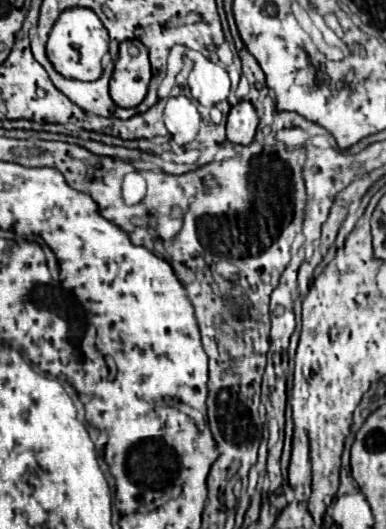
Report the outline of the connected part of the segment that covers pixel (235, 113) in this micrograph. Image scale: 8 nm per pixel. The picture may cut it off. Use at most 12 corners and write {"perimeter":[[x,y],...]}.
{"perimeter":[[252,103],[230,109],[226,137],[238,145],[252,143],[258,115]]}

